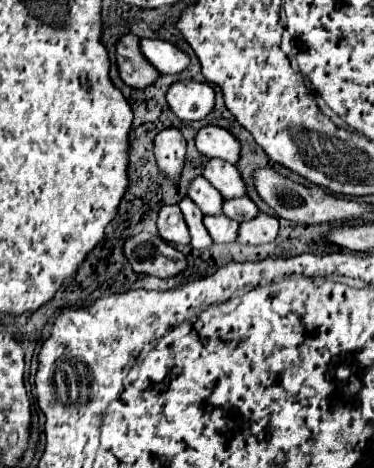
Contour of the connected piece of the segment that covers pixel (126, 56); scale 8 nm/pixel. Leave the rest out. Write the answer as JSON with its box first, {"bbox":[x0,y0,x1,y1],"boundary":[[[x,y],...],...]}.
{"bbox":[116,34,158,88],"boundary":[[[126,34],[116,44],[116,62],[120,74],[128,86],[146,88],[158,78],[158,70],[144,58],[140,50],[140,38],[134,34]]]}

